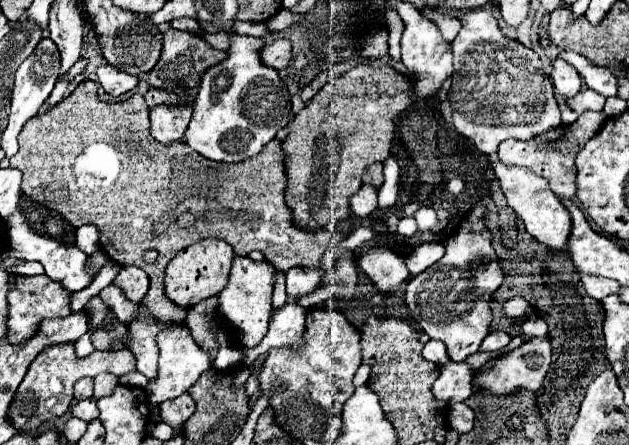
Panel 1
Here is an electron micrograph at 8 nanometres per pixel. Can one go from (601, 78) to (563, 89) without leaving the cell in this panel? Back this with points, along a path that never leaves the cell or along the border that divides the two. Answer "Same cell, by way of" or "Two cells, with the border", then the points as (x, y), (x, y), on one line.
Two cells, with the border (559, 58), (567, 61), (576, 69), (578, 75), (583, 79), (583, 83)

